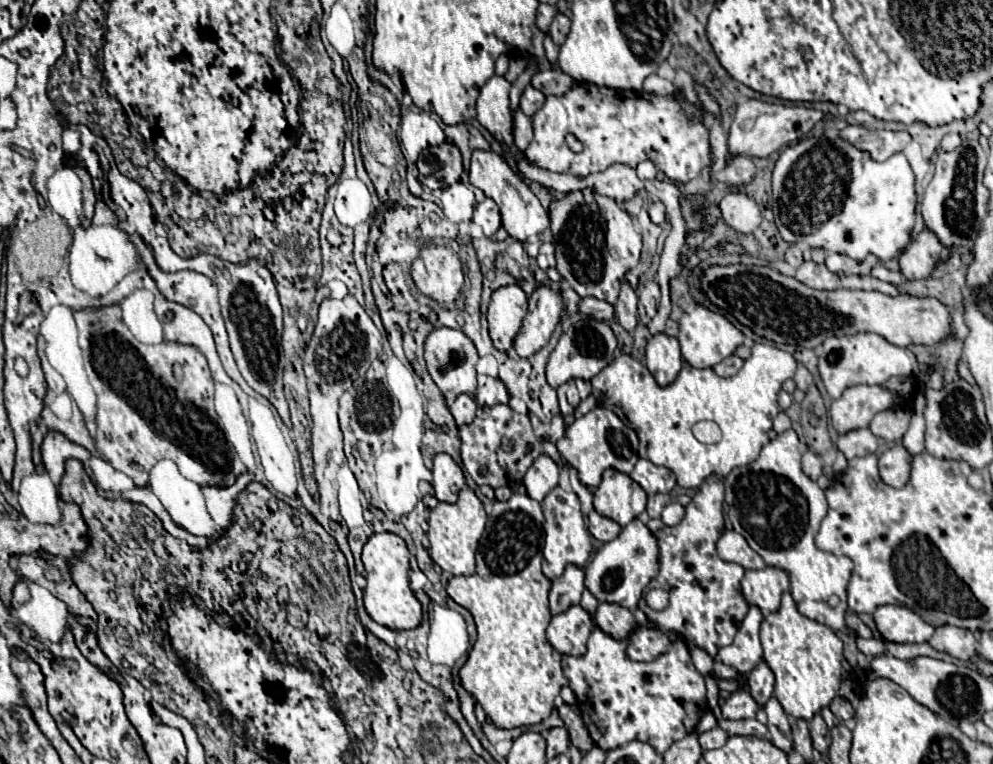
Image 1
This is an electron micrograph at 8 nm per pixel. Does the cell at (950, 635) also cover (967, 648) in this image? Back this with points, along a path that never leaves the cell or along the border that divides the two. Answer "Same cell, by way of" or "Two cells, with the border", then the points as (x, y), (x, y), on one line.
Same cell, by way of (959, 644)

